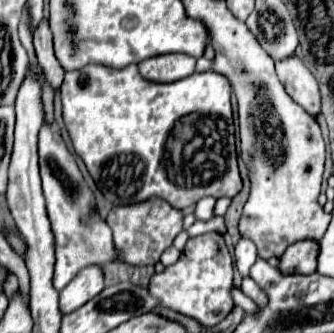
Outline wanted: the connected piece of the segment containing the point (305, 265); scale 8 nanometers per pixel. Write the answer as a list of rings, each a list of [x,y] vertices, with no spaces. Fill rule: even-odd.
[[[302,240],[292,244],[278,262],[278,270],[284,274],[312,274],[316,270],[318,242]]]

